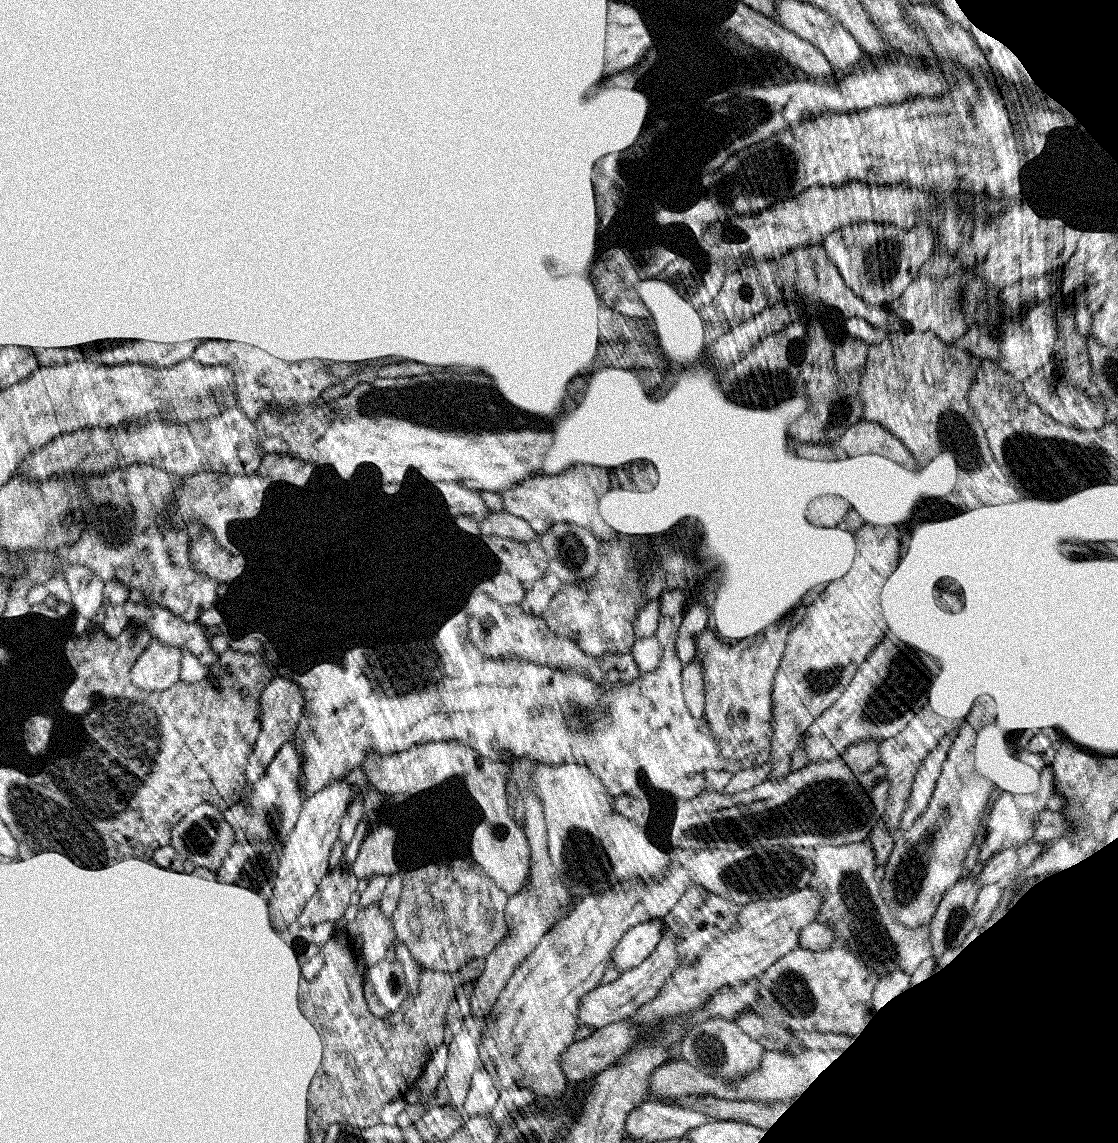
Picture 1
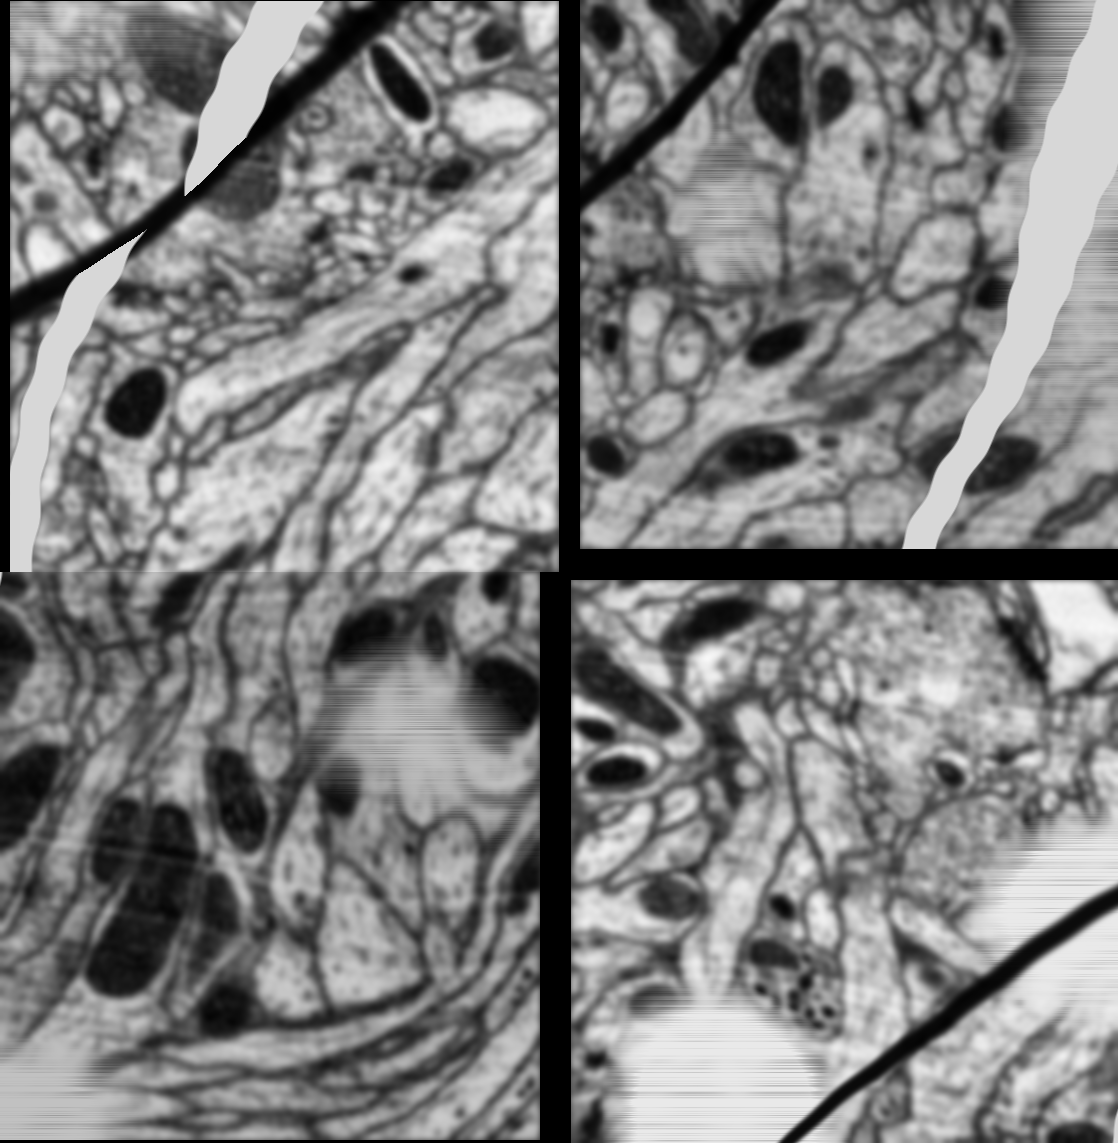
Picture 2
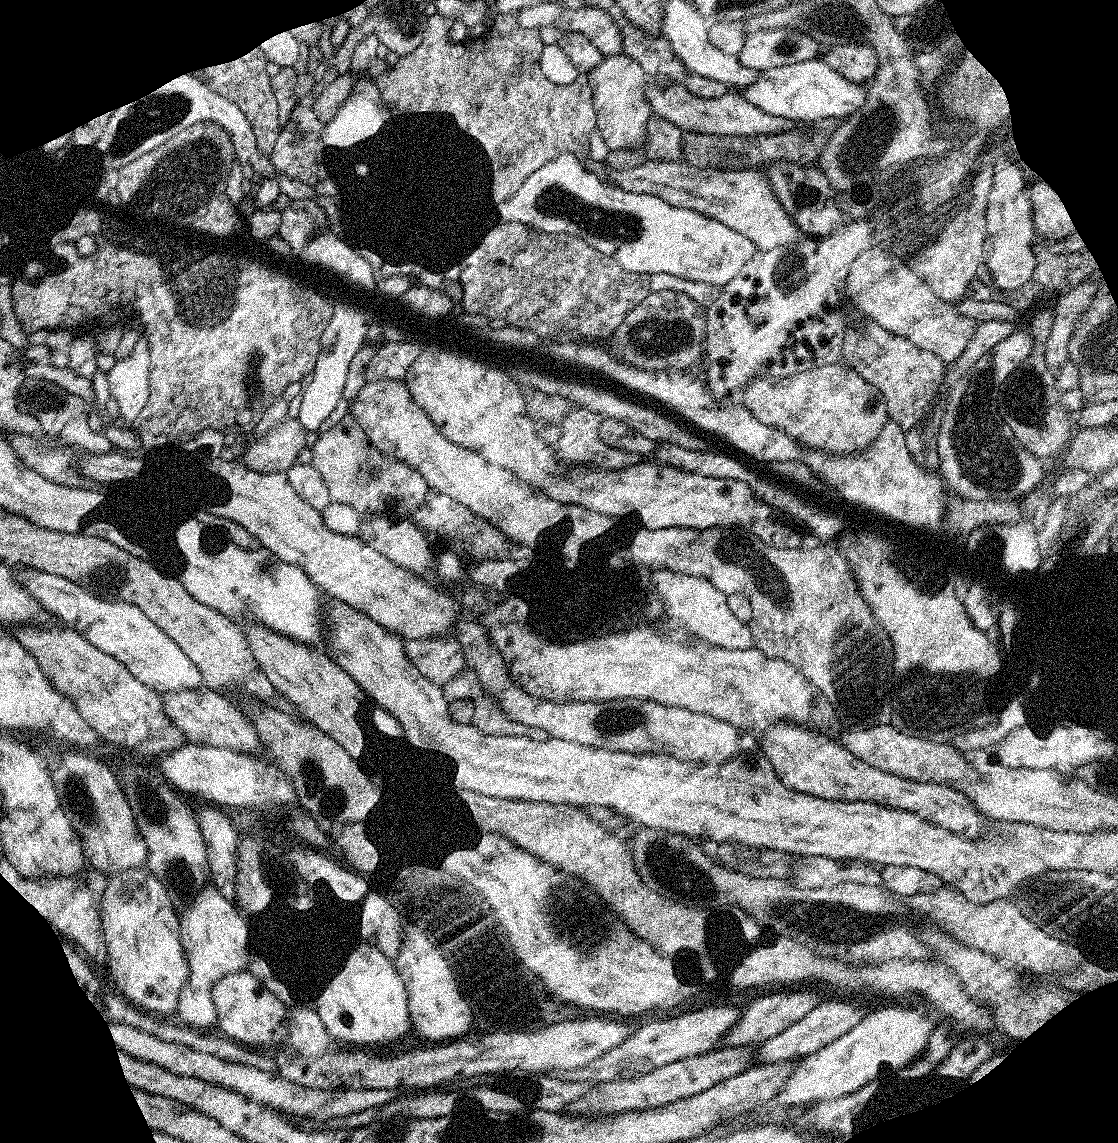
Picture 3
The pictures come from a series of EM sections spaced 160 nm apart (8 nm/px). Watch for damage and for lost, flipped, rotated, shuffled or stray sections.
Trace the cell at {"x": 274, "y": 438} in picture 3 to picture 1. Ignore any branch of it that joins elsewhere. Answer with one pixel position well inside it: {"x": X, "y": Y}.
{"x": 211, "y": 559}

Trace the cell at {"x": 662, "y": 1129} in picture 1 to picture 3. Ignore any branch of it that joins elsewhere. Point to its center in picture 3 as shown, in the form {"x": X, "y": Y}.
{"x": 686, "y": 31}

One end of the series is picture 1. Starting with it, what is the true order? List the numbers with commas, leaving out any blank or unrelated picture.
1, 2, 3

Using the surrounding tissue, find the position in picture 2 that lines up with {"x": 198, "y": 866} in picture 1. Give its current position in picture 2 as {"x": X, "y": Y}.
{"x": 75, "y": 122}

